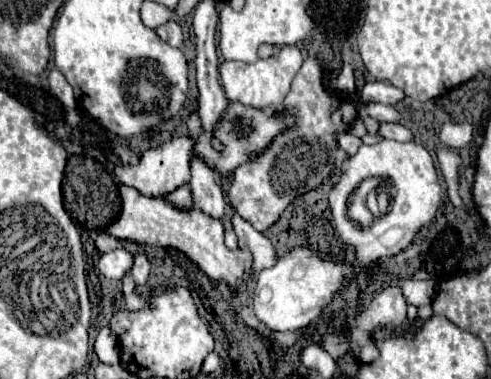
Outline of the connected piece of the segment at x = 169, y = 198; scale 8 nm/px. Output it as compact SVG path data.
M181 185L181 187L177 187L175 191L167 193L167 195L165 195L165 201L171 203L173 207L181 209L181 211L193 209L193 193L191 193L189 185Z

